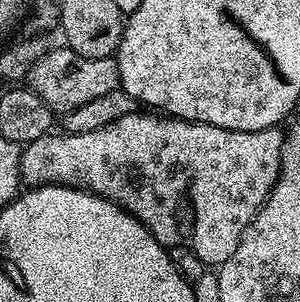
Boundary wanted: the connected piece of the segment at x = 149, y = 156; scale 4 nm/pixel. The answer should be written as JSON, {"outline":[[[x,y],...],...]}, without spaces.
{"outline":[[[135,111],[116,119],[116,123],[108,123],[108,127],[100,127],[100,131],[84,131],[83,133],[68,133],[51,131],[45,137],[28,143],[21,150],[20,177],[27,186],[35,185],[70,185],[74,189],[86,189],[98,197],[108,199],[119,205],[121,209],[131,213],[160,244],[173,247],[183,245],[188,247],[208,267],[220,267],[236,251],[244,231],[252,223],[254,216],[262,210],[263,203],[270,198],[274,184],[278,182],[278,172],[282,170],[282,142],[284,133],[281,128],[261,129],[260,131],[232,131],[224,127],[212,127],[199,121],[182,121],[178,117],[155,115],[150,111]]]}

